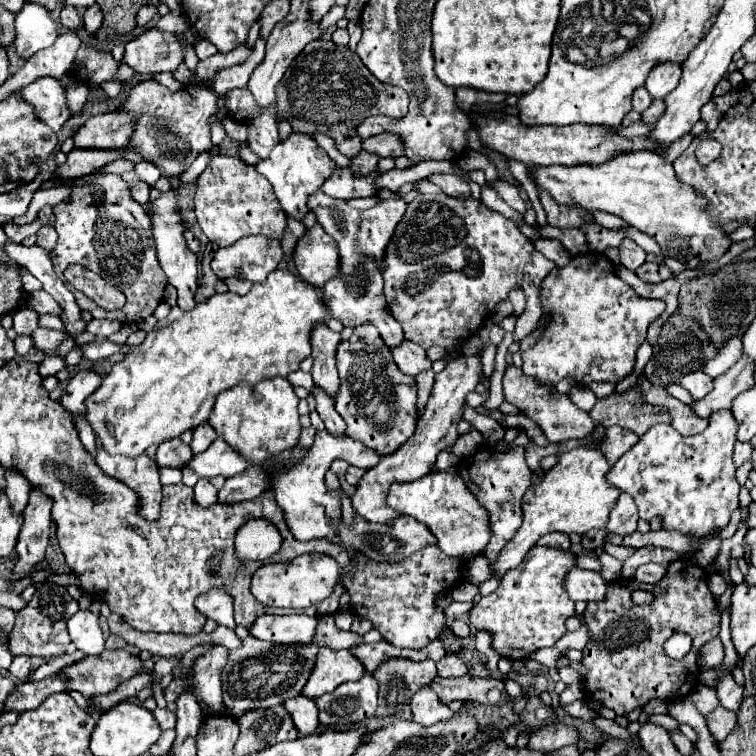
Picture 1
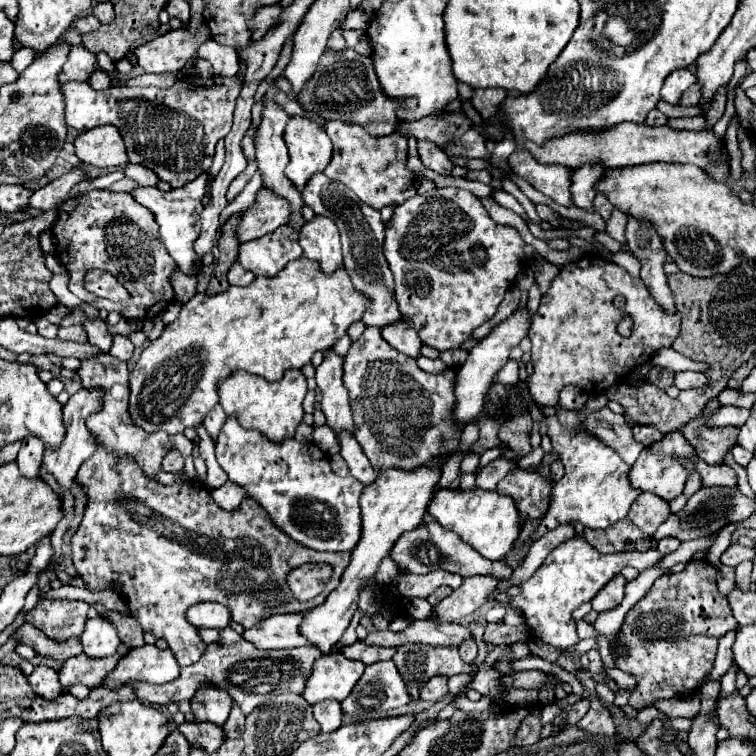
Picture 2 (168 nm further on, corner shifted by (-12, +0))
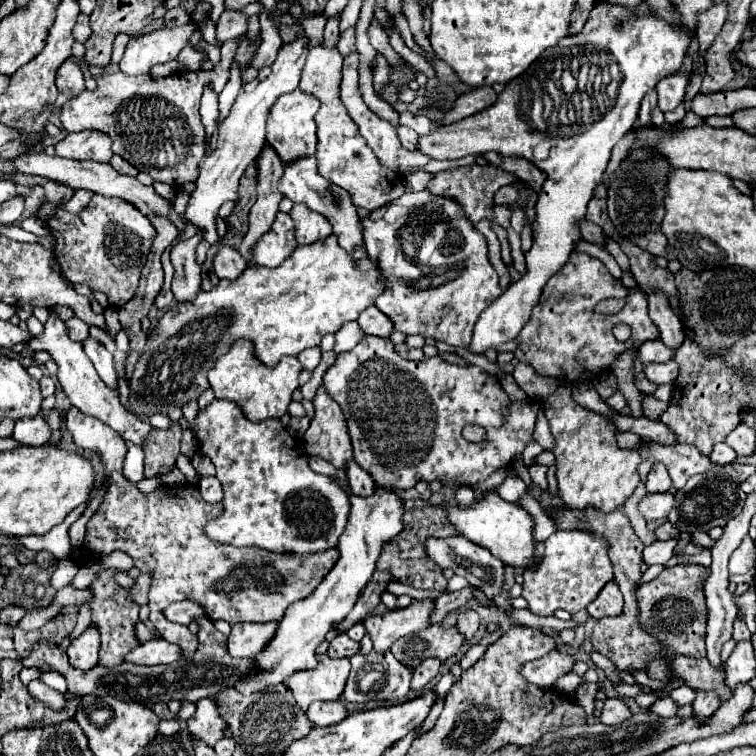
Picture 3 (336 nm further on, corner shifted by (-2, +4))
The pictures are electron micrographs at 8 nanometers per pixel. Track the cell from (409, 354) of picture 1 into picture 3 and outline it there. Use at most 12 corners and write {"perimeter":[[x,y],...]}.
{"perimeter":[[376,306],[358,316],[366,334],[388,338],[394,326]]}

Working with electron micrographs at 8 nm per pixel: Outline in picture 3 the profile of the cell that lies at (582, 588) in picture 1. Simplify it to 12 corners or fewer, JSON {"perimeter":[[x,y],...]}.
{"perimeter":[[610,582],[588,606],[592,618],[620,616],[624,598]]}

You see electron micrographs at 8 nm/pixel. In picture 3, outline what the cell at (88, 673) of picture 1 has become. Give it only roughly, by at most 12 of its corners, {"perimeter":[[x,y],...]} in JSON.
{"perimeter":[[148,640],[126,656],[126,662],[156,666],[182,656],[178,644]]}

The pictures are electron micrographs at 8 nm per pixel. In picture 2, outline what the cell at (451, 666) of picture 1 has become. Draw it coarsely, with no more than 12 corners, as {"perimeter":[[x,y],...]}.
{"perimeter":[[464,642],[458,650],[464,662],[476,660],[476,642]]}

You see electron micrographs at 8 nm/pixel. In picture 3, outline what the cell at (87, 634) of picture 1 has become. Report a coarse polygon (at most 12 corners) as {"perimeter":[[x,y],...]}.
{"perimeter":[[90,626],[66,650],[74,668],[98,666],[98,630]]}

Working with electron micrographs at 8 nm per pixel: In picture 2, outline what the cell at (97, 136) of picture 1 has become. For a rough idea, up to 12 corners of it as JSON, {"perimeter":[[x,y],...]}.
{"perimeter":[[116,126],[82,132],[76,156],[90,166],[128,164]]}

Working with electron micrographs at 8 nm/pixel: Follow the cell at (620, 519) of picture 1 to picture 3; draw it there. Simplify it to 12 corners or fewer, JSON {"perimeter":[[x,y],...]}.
{"perimeter":[[648,494],[640,504],[646,520],[666,518],[674,496]]}

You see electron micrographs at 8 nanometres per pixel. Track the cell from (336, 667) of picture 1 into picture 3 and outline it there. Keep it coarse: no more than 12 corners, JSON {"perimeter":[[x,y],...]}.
{"perimeter":[[320,654],[314,670],[286,680],[304,712],[316,700],[338,700],[348,658]]}

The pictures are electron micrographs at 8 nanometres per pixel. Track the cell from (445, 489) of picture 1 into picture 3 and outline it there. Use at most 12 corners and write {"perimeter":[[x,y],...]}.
{"perimeter":[[488,492],[450,506],[458,532],[502,564],[532,568],[534,518]]}

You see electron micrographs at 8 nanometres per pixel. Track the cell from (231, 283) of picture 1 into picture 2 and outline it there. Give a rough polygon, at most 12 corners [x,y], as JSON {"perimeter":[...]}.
{"perimeter":[[236,262],[228,272],[232,286],[250,286],[252,272]]}

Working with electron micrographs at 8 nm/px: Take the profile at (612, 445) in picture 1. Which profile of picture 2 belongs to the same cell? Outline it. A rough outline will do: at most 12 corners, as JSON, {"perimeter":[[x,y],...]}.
{"perimeter":[[641,426],[634,430],[634,438],[642,444],[652,444],[664,434],[656,428]]}

